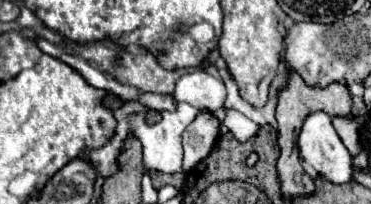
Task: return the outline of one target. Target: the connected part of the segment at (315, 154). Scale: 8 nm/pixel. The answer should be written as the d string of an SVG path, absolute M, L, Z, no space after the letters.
M313 112L305 118L297 144L303 160L327 180L335 184L353 180L351 156L325 112Z

